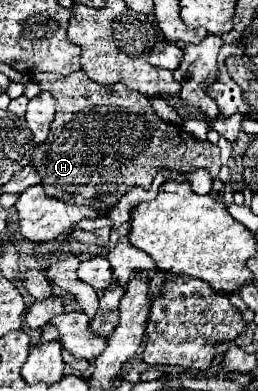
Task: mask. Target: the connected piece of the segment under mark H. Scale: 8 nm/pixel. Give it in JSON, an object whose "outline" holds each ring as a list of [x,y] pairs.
{"outline":[[[76,71],[66,77],[42,73],[42,75],[34,75],[33,78],[42,91],[50,91],[56,99],[56,119],[52,121],[48,141],[34,149],[32,161],[30,161],[42,173],[42,185],[48,195],[54,195],[54,197],[60,197],[66,201],[74,201],[74,203],[84,203],[84,205],[92,197],[104,195],[104,199],[108,201],[108,209],[110,209],[134,185],[148,189],[154,175],[160,169],[176,169],[182,173],[194,173],[196,169],[204,167],[210,171],[212,179],[218,177],[220,149],[208,141],[202,143],[202,141],[194,139],[190,133],[186,133],[178,125],[162,121],[156,115],[156,111],[152,109],[146,95],[142,95],[138,91],[130,91],[122,83],[98,85],[96,81],[90,81],[84,71]]]}

